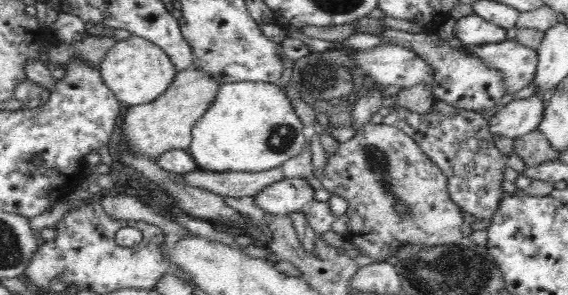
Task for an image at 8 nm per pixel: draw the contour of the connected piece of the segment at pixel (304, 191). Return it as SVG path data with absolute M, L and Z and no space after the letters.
M284 178L260 190L254 196L254 201L266 214L283 216L305 212L315 201L314 192L315 188L305 178Z

